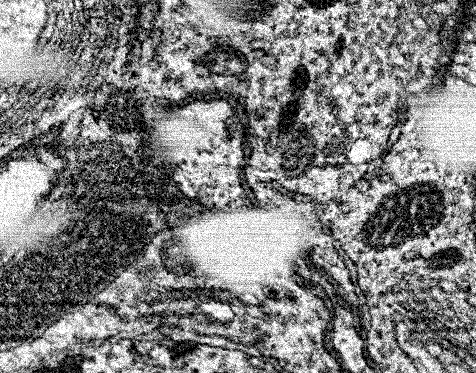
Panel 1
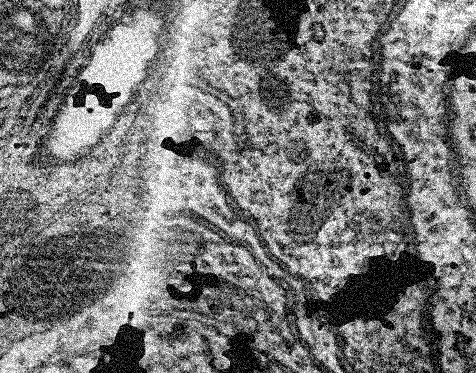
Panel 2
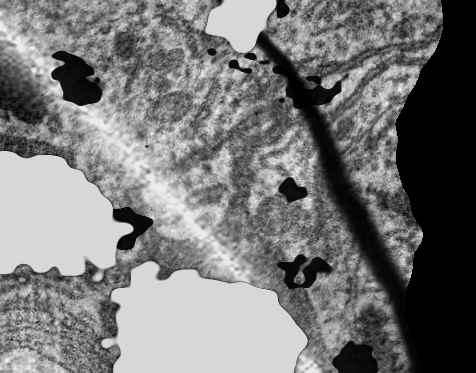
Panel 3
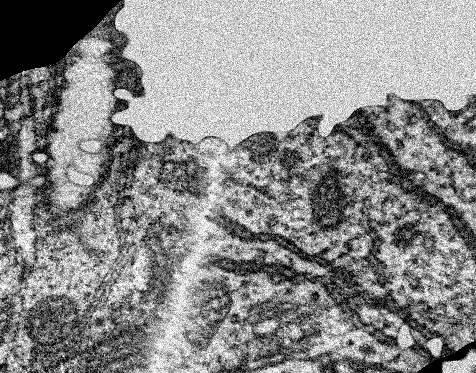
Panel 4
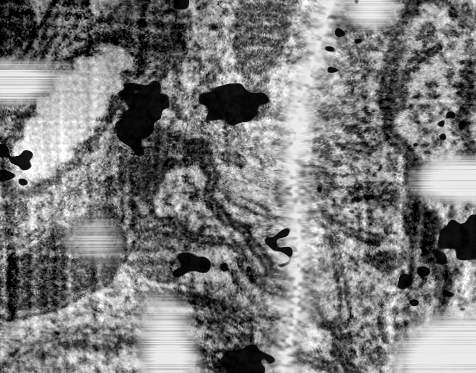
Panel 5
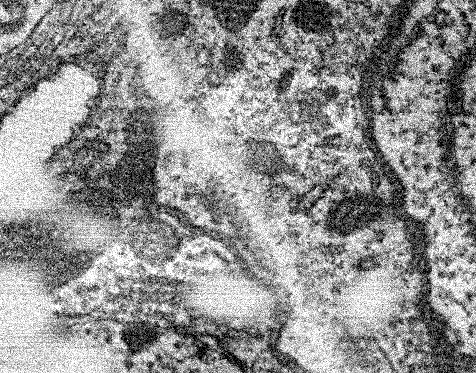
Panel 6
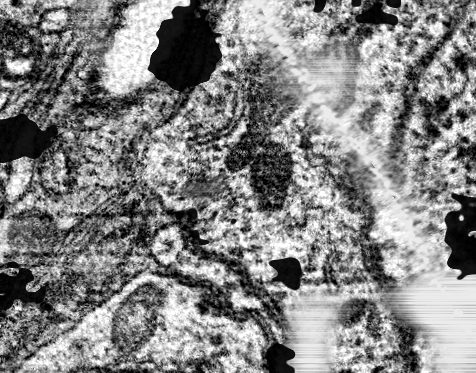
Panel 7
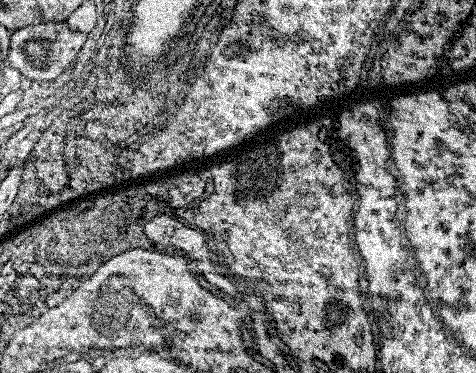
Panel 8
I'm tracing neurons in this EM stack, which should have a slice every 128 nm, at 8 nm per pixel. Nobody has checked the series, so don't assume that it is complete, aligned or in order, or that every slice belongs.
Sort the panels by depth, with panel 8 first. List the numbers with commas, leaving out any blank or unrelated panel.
8, 7, 4, 2, 5, 6, 3, 1

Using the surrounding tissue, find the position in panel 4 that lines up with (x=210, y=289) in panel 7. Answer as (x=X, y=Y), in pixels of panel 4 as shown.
(x=261, y=279)

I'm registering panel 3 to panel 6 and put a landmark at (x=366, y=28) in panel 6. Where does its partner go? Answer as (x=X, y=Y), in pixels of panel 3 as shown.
(x=54, y=23)

